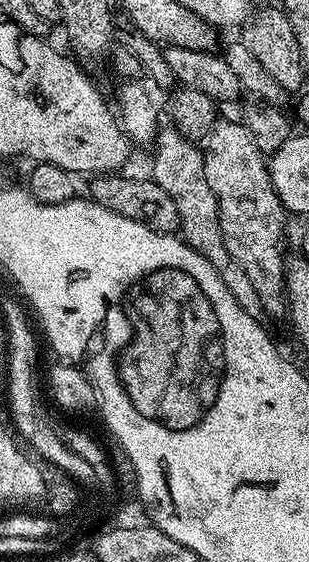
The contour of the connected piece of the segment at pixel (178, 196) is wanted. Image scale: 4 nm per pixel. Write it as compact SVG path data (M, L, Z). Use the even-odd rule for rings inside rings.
M159 129L152 146L152 151L154 150L152 177L154 182L160 184L160 188L164 188L164 192L168 192L168 196L172 196L172 200L176 202L176 212L180 212L181 237L193 250L200 252L200 256L204 256L208 264L212 264L212 268L216 268L220 280L224 280L224 288L228 288L228 292L236 296L236 304L240 304L244 312L255 316L261 315L264 310L262 298L256 292L256 288L252 288L252 280L248 280L242 265L235 260L232 252L228 252L224 244L224 236L220 232L218 201L208 184L208 176L204 176L204 153L199 143L197 146L194 142L197 141L191 140L176 129Z

